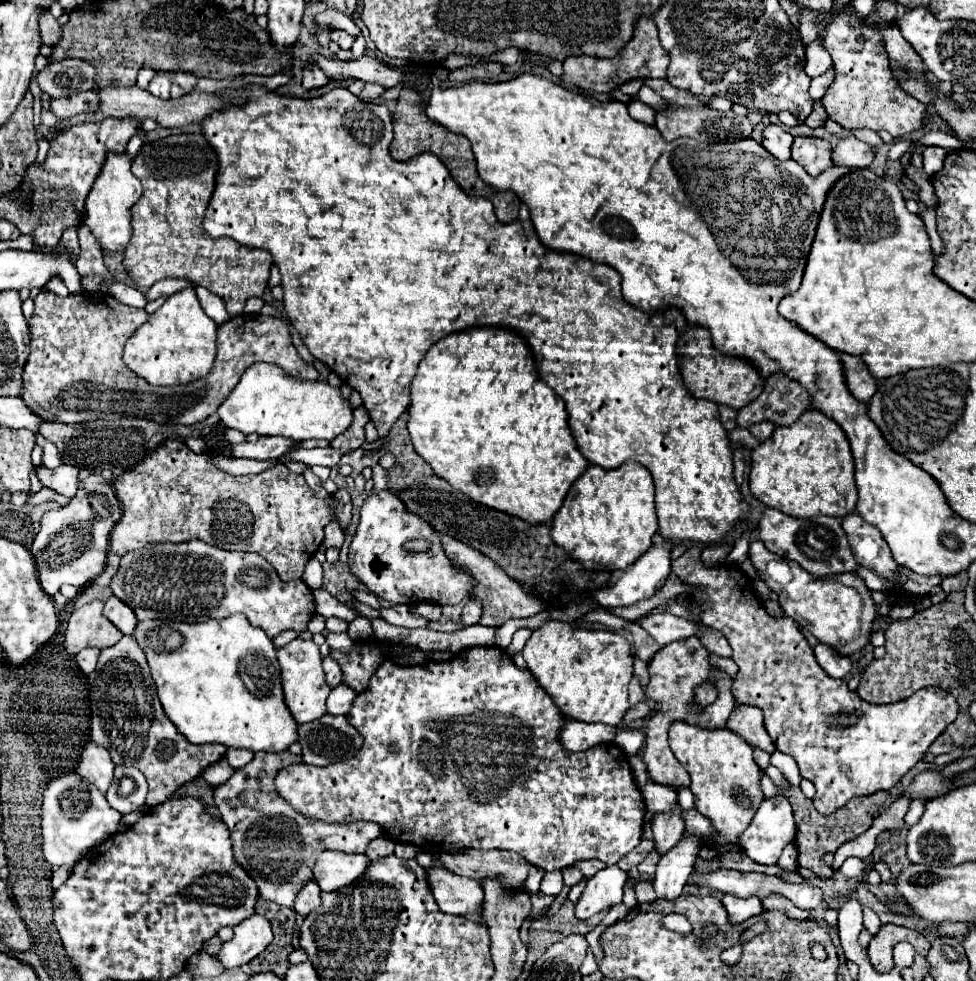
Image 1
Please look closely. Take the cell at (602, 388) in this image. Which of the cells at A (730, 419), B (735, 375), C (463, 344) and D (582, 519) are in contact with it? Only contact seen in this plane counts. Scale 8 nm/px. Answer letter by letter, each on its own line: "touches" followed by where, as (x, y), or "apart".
A: touches (720, 420)
B: touches (681, 375)
C: touches (534, 367)
D: touches (650, 475)

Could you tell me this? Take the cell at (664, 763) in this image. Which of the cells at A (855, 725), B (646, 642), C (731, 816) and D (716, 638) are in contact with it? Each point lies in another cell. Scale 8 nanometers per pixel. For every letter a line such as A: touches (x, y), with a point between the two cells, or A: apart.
A: touches (731, 693)
B: touches (654, 654)
C: touches (672, 750)
D: touches (703, 645)

